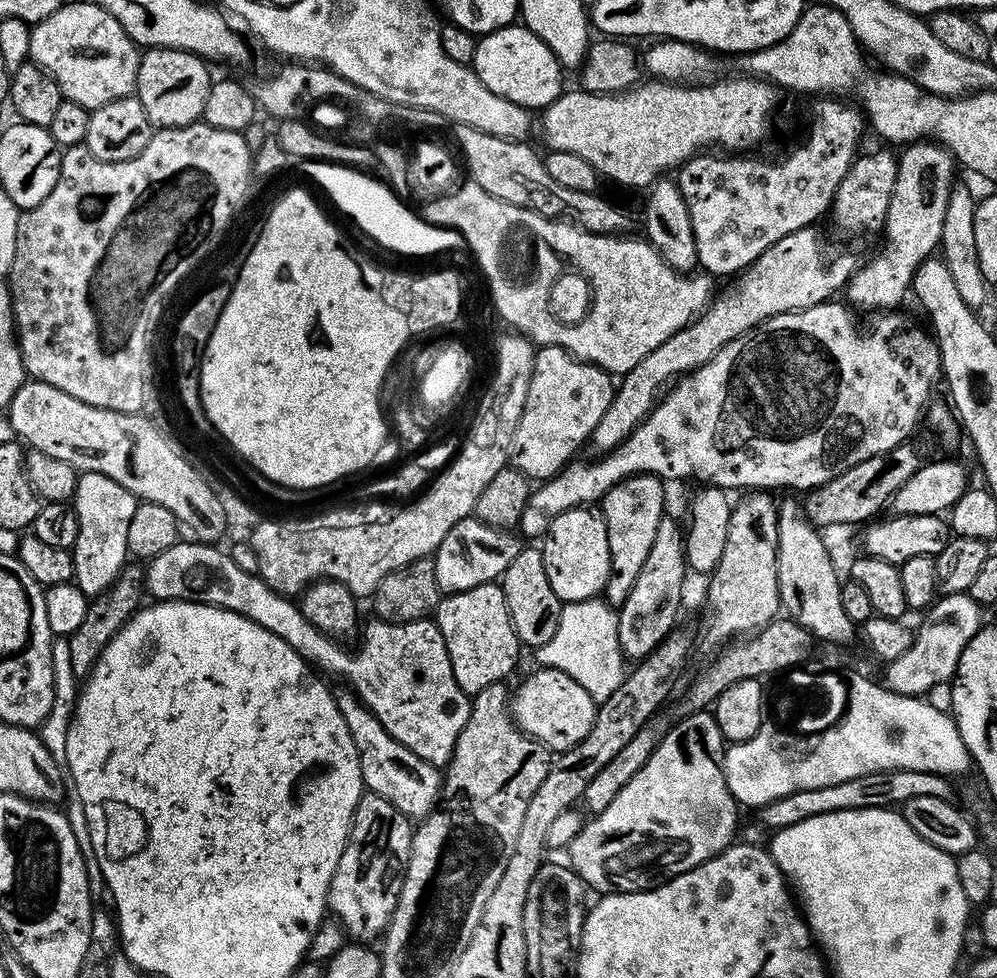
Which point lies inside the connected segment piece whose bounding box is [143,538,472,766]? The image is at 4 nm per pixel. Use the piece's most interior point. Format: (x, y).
(402, 672)

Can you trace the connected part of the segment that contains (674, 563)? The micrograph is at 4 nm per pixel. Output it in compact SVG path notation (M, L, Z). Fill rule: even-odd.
M671 518L660 521L658 534L654 534L654 546L650 546L650 554L638 573L638 579L626 598L626 602L619 605L618 615L620 618L620 646L634 661L640 662L644 657L659 646L667 636L677 627L676 619L680 616L680 599L684 596L684 572L686 573L686 557L684 555L685 533L675 524Z

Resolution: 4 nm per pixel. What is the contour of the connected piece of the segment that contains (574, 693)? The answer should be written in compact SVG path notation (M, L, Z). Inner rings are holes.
M543 666L537 669L533 676L521 682L517 692L515 689L510 700L512 718L520 731L539 740L553 753L563 754L590 734L596 722L598 704L585 688L570 678L570 674Z

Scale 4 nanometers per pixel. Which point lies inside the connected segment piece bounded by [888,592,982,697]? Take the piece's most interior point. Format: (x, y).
(952, 620)

